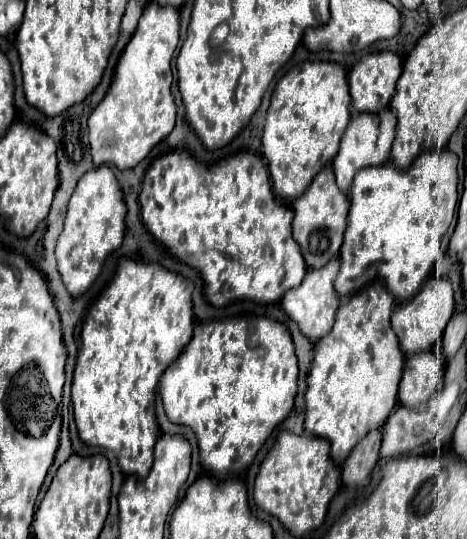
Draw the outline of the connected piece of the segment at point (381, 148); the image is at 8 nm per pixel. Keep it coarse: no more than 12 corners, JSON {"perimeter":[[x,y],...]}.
{"perimeter":[[355,114],[333,160],[339,190],[353,176],[385,164],[395,114]]}

